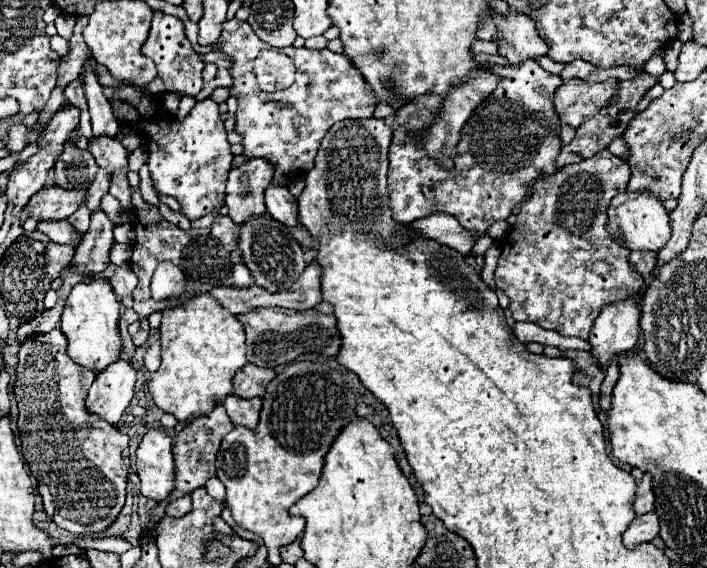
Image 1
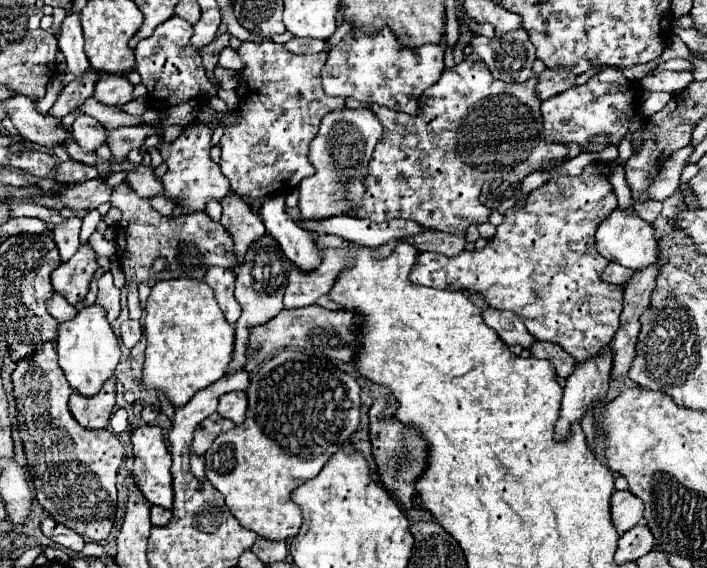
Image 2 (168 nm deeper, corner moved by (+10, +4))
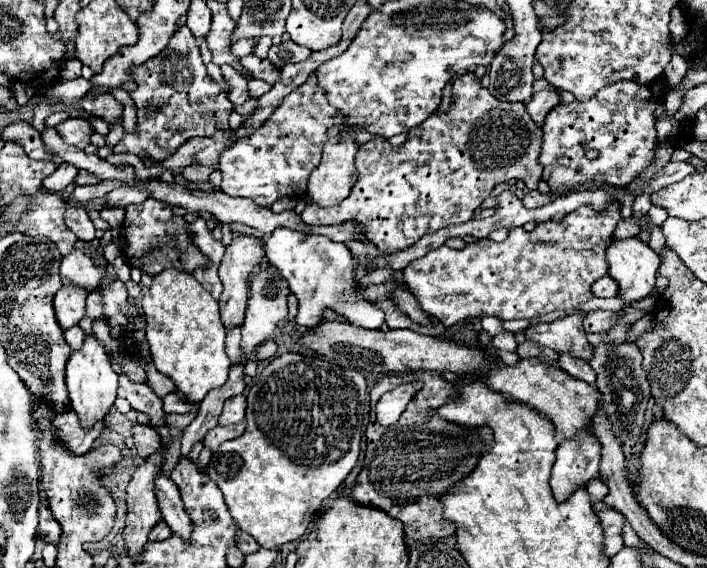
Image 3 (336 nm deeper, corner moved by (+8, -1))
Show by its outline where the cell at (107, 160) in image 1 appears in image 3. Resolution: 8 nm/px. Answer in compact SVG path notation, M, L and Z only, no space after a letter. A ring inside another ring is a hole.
M67 118L61 124L57 124L55 130L59 132L59 136L63 136L63 140L67 144L77 146L77 148L85 148L93 134L89 120L85 120L85 118Z

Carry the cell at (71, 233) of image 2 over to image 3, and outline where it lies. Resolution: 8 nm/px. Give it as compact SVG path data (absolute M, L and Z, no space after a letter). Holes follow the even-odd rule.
M73 250L61 262L61 280L65 286L75 284L87 292L93 292L101 286L103 274L103 268L95 266L83 250Z

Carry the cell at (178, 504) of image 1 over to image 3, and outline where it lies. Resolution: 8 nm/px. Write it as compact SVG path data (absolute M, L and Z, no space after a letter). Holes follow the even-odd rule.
M161 520L161 522L157 522L157 524L155 524L155 528L151 530L151 534L149 534L149 542L165 540L165 538L169 538L169 536L171 536L171 528Z

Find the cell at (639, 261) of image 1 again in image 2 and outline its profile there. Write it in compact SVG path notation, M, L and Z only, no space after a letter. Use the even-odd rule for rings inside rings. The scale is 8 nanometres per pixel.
M609 263L605 267L605 271L601 273L601 279L607 283L615 283L615 285L623 285L627 283L627 279L633 277L635 271L629 271L629 267L621 267L619 263Z

